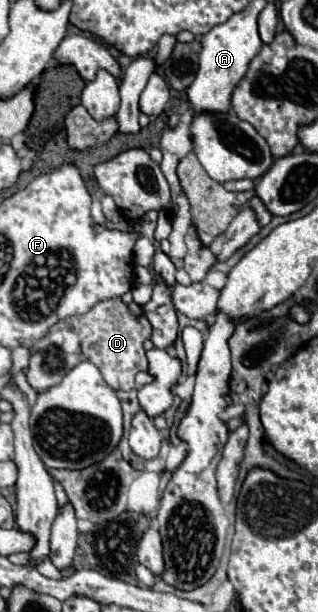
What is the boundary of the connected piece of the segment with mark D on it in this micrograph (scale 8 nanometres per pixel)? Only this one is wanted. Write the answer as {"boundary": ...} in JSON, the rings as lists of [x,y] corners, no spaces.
{"boundary":[[[119,297],[105,299],[83,315],[57,321],[47,331],[47,335],[31,347],[27,381],[37,393],[43,393],[49,387],[61,383],[65,373],[69,373],[77,363],[91,361],[99,367],[109,387],[123,391],[135,389],[135,375],[139,371],[147,371],[143,343],[149,337],[151,337],[151,325],[145,315],[133,317],[127,305]]]}

